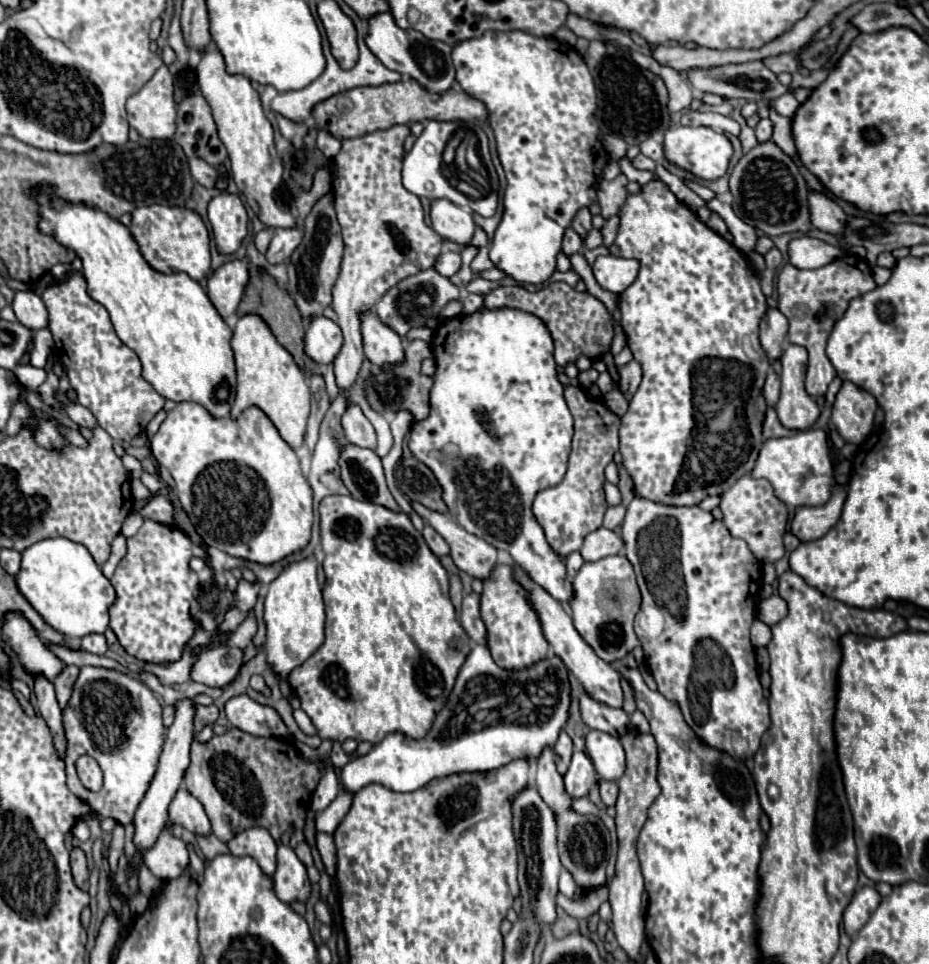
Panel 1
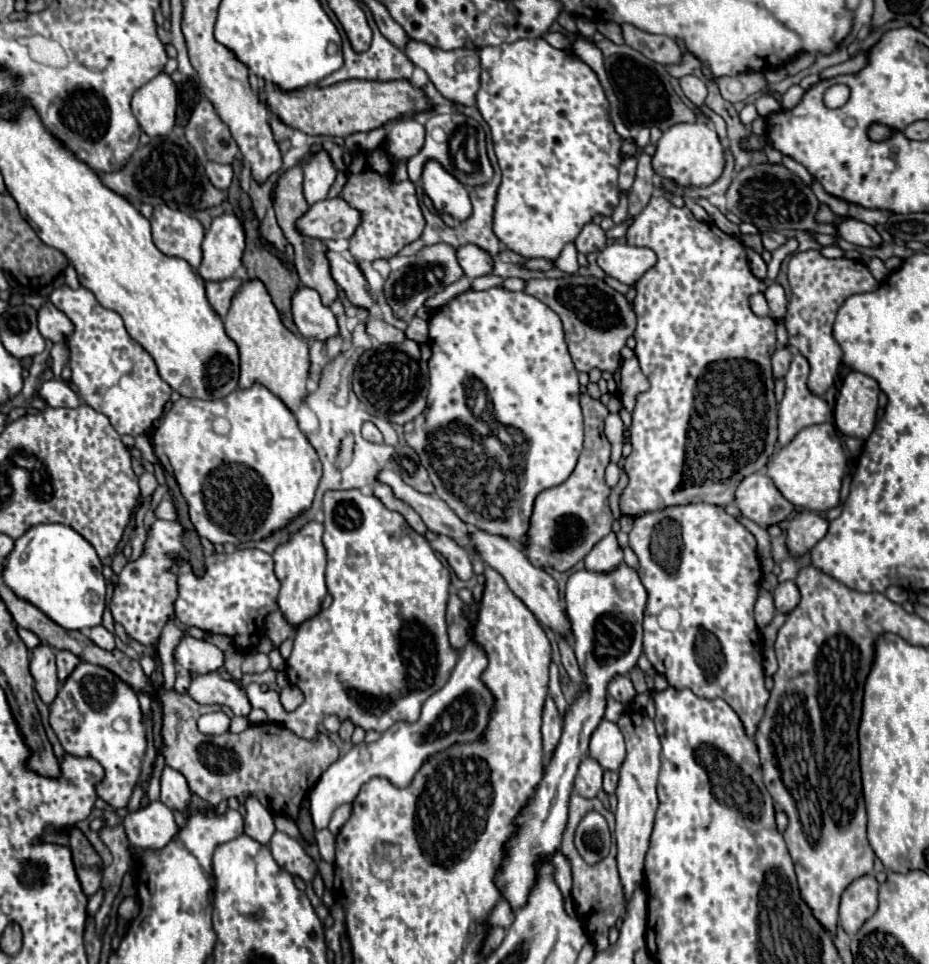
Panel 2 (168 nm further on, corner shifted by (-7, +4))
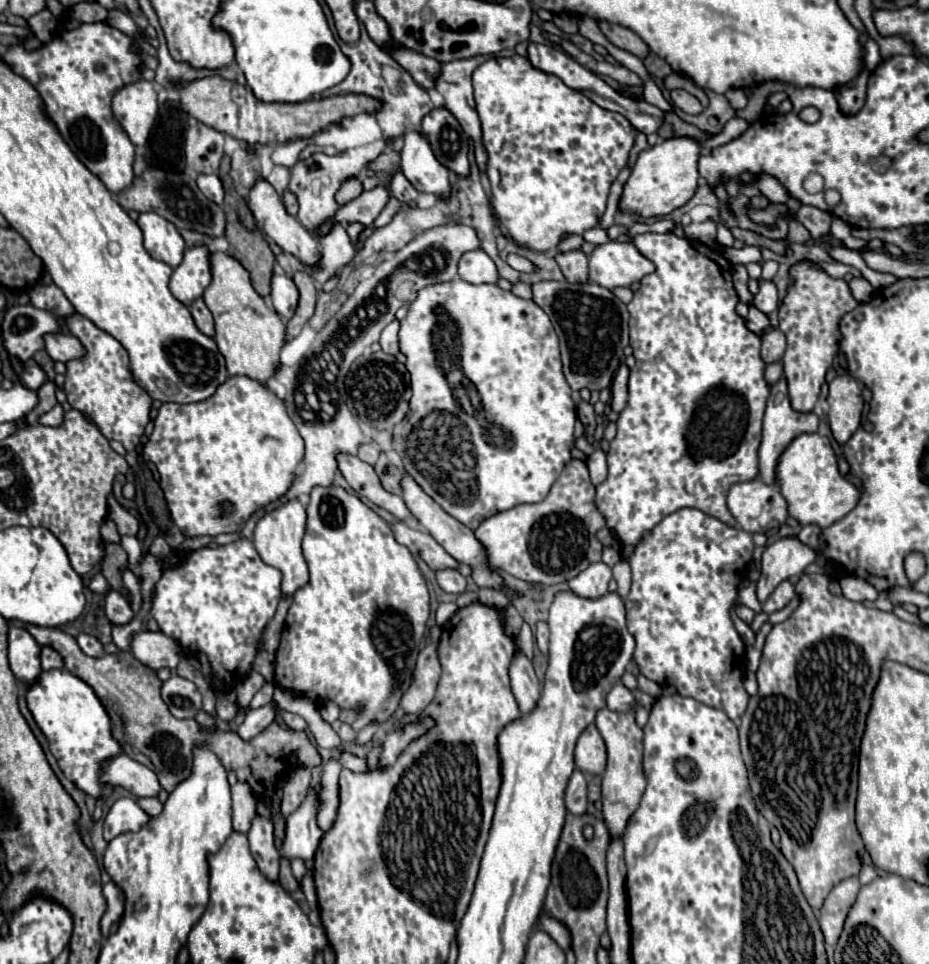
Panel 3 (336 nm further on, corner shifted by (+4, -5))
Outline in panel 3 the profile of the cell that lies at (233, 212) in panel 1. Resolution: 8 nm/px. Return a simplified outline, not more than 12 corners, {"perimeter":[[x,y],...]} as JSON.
{"perimeter":[[207,244],[185,250],[171,292],[191,304],[211,284]]}

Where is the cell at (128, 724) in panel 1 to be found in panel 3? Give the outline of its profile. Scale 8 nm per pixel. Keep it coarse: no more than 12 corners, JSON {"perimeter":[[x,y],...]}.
{"perimeter":[[65,668],[27,690],[63,774],[109,798],[123,748],[95,690]]}

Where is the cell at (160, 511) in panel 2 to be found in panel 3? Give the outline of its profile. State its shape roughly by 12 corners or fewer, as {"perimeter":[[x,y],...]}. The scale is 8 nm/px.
{"perimeter":[[109,498],[109,518],[121,536],[137,536],[139,518]]}

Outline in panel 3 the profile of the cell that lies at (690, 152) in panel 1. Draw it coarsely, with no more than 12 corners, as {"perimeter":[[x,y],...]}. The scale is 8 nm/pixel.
{"perimeter":[[673,136],[643,150],[621,212],[683,206],[699,186],[711,140]]}

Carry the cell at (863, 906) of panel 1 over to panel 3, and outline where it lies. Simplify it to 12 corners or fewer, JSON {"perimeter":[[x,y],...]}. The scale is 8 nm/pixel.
{"perimeter":[[855,876],[839,882],[819,912],[825,942],[835,946],[859,894]]}

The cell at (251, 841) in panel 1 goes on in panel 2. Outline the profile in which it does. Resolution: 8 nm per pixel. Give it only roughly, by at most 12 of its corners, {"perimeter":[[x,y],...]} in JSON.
{"perimeter":[[254,795],[244,801],[244,833],[266,845],[276,827]]}

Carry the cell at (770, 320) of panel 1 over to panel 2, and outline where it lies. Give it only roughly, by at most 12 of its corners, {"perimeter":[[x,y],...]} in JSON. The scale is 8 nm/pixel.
{"perimeter":[[770,283],[764,297],[770,317],[786,315],[786,295],[780,283]]}

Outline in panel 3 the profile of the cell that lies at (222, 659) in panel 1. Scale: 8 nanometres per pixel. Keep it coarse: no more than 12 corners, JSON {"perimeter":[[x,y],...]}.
{"perimeter":[[161,632],[133,636],[133,656],[153,670],[175,670],[183,652]]}

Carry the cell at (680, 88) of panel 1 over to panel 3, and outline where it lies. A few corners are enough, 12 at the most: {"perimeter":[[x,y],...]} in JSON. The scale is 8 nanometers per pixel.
{"perimeter":[[671,90],[671,104],[687,114],[703,110],[687,90]]}

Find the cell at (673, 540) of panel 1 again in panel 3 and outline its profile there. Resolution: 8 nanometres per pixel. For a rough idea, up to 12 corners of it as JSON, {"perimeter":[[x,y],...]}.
{"perimeter":[[681,508],[627,558],[639,672],[739,720],[751,534]]}

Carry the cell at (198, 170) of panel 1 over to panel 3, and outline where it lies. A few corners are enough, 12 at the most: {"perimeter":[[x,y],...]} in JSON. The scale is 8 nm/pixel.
{"perimeter":[[201,174],[197,186],[209,200],[223,204],[217,174]]}

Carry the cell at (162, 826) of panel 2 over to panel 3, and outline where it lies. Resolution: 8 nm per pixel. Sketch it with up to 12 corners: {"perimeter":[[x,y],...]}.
{"perimeter":[[131,798],[105,816],[105,840],[139,832],[151,816]]}

